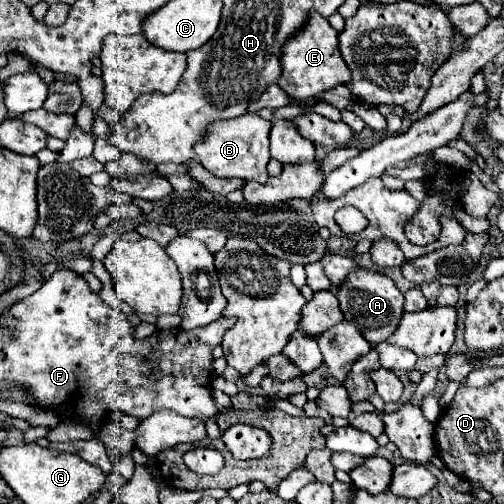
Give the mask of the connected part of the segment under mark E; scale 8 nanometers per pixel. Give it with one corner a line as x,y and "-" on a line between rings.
316,11
308,13
308,21
294,33
282,47
282,77
278,79
278,85
292,97
298,99
304,107
312,105
316,101
316,95
350,81
350,69
342,59
342,53
338,49
338,31
318,15

